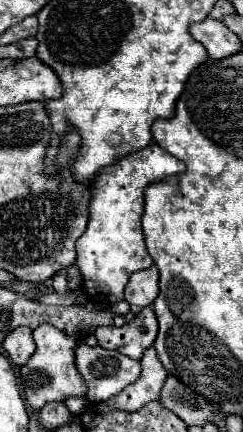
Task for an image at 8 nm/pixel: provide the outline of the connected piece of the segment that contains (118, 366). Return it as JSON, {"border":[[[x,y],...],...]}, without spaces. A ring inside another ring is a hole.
{"border":[[[81,343],[75,355],[77,369],[89,385],[89,401],[107,401],[123,387],[135,383],[141,375],[141,363],[121,355],[119,351],[109,351],[99,345],[89,347]]]}

